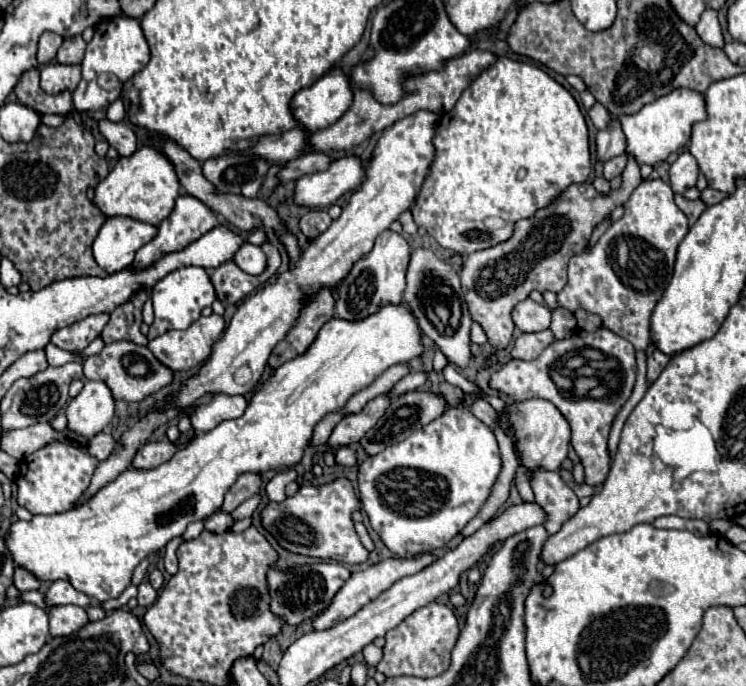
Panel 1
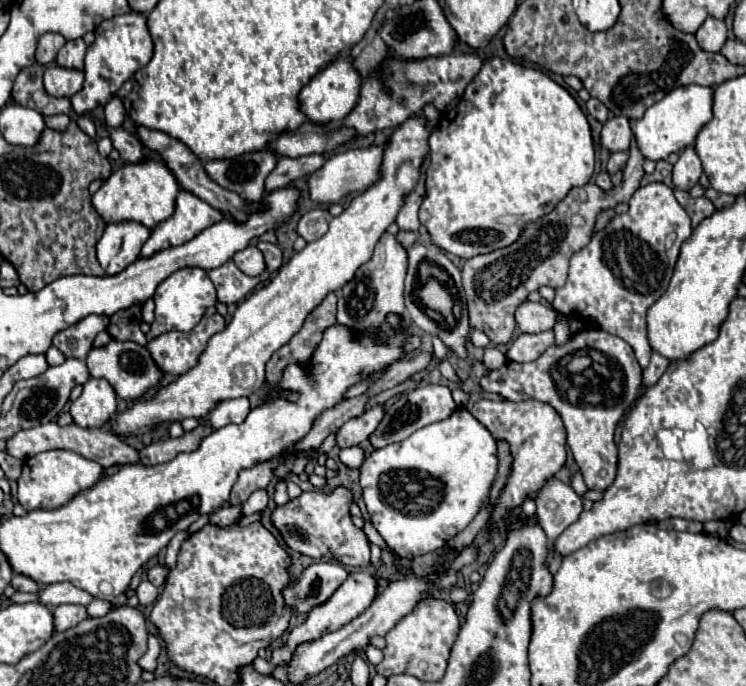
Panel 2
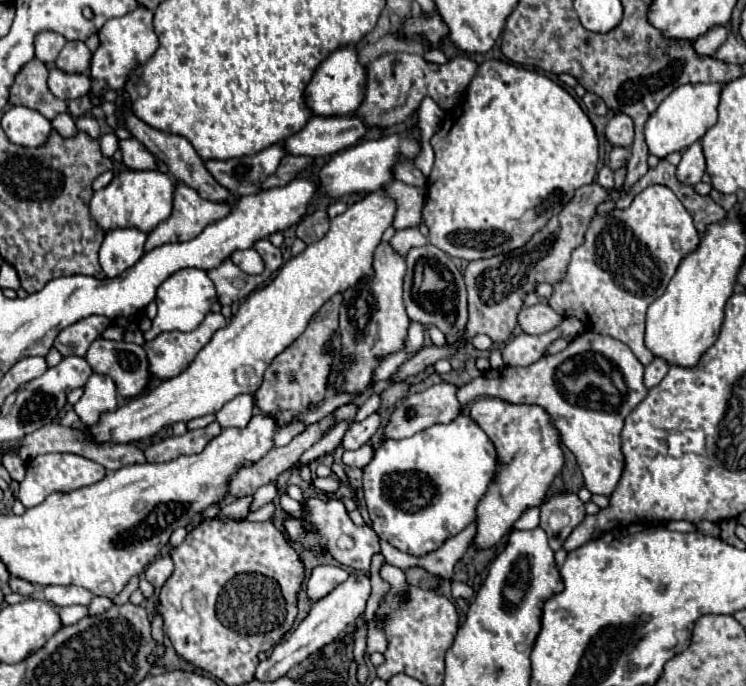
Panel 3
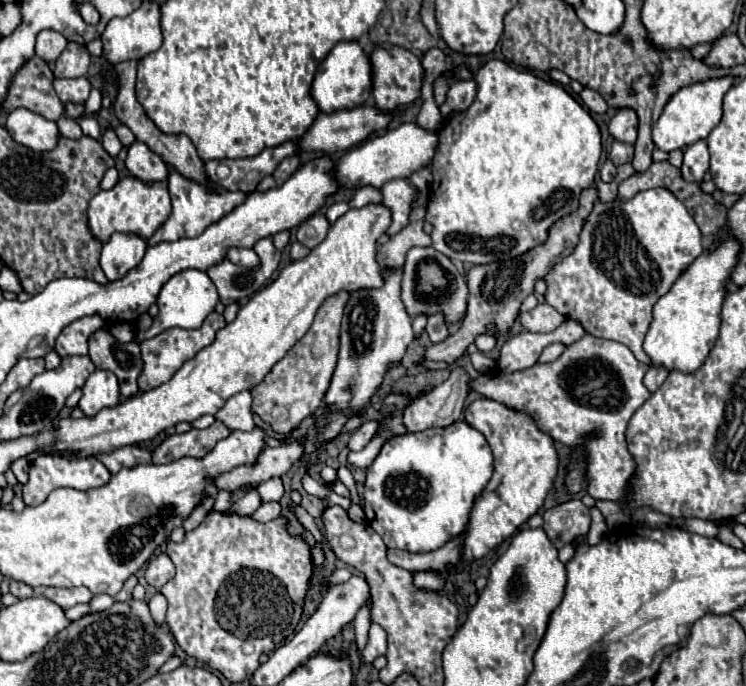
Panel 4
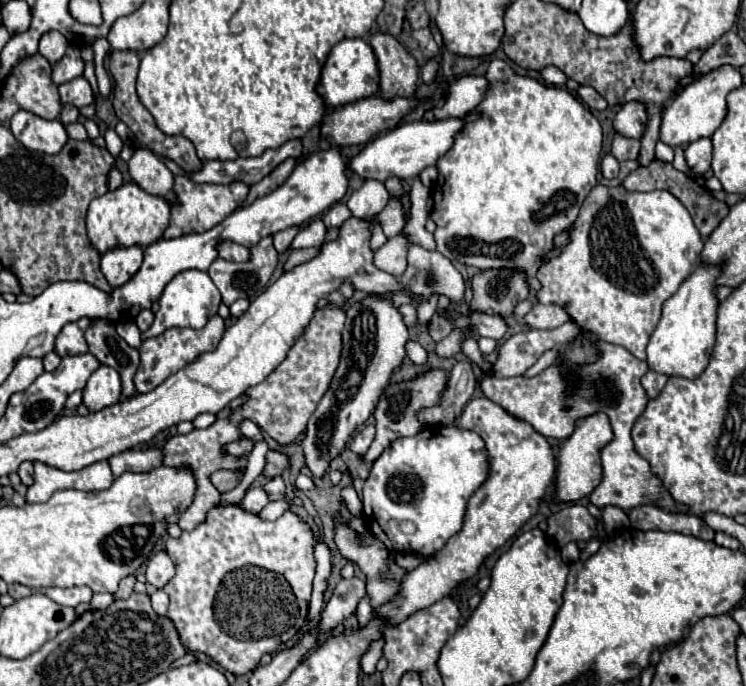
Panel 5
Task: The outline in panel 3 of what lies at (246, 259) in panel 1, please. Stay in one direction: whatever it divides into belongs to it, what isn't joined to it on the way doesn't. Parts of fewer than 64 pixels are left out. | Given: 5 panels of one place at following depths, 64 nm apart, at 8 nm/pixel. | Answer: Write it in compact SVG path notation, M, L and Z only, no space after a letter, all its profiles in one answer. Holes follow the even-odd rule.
M248 248L248 250L236 250L230 260L242 268L246 274L260 274L264 270L264 262L260 258L260 254L254 250L254 248Z

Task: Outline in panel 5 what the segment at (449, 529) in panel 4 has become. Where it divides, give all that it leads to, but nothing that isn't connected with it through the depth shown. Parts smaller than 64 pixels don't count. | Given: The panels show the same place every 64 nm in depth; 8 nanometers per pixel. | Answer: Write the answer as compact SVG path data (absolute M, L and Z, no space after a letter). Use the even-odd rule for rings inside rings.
M430 426L422 434L412 438L394 440L382 456L374 462L370 476L362 492L362 518L368 528L390 552L408 552L428 556L440 550L450 536L454 536L464 522L466 502L476 492L476 488L486 480L486 450L478 434L468 430L458 430L456 426Z

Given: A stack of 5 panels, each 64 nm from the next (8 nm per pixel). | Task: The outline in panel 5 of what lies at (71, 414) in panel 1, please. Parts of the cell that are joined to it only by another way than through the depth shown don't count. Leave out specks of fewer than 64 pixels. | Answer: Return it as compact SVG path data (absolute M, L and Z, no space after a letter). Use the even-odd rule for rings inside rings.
M100 366L90 376L84 388L82 402L90 408L90 412L98 412L120 400L120 388L122 388L120 374L110 366Z

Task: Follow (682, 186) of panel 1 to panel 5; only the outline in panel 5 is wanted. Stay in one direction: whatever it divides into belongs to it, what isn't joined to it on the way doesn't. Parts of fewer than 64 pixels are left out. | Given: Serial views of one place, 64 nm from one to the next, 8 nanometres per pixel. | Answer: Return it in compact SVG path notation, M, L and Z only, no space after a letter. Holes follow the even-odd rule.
M700 138L692 144L688 144L688 148L684 152L684 158L694 172L704 174L712 164L712 140L710 138Z

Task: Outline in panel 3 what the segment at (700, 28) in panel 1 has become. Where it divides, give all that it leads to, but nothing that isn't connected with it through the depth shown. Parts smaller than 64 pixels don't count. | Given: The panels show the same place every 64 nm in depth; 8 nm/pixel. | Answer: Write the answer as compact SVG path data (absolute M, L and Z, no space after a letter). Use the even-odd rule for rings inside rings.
M716 26L714 30L710 30L710 34L704 34L694 42L694 50L700 56L712 56L716 48L726 40L726 36L728 36L728 30L724 26Z

